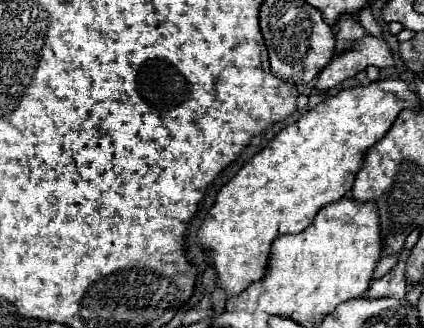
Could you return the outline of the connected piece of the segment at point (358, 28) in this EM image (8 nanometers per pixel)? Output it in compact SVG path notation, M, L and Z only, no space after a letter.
M342 17L336 25L336 55L340 55L342 51L350 49L350 45L360 39L362 35L366 35L364 27L352 19L352 17Z

